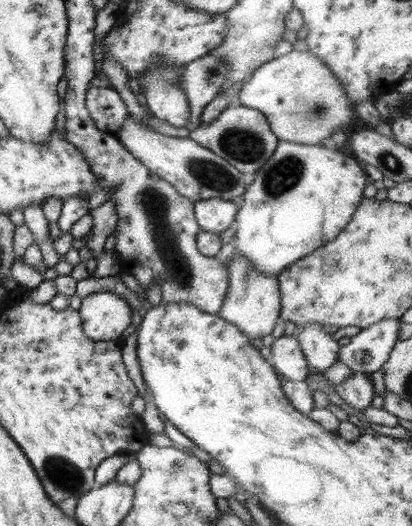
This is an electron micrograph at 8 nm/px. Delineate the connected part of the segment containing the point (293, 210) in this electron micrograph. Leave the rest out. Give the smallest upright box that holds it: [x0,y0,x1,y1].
[233,140,371,276]

